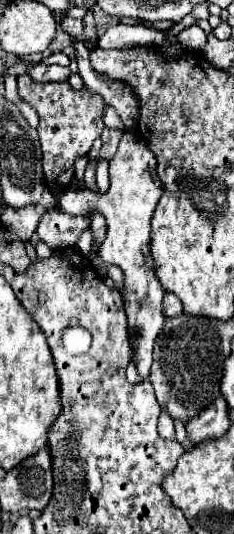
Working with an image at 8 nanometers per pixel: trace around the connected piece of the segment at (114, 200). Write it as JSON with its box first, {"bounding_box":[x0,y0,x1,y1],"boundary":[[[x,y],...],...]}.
{"bounding_box":[59,131,167,379],"boundary":[[[125,131],[115,157],[109,161],[111,187],[103,195],[93,193],[73,193],[71,189],[59,197],[59,209],[70,215],[84,216],[85,213],[103,213],[107,219],[107,237],[99,249],[99,257],[105,263],[113,263],[123,271],[123,303],[127,313],[127,327],[133,329],[133,357],[139,375],[147,379],[153,363],[153,347],[161,327],[167,323],[163,313],[165,289],[155,275],[155,263],[151,257],[151,217],[155,213],[157,201],[163,193],[163,185],[155,173],[155,155],[141,143],[133,133]]]}

